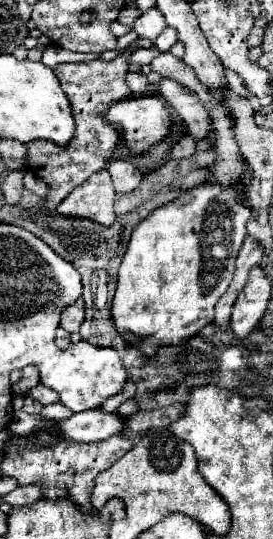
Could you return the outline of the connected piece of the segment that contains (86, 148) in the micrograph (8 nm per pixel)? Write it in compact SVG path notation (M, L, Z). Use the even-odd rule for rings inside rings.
M132 49L120 53L112 61L92 59L84 63L60 63L54 67L56 77L60 79L62 89L72 103L72 111L76 119L76 135L66 147L58 147L56 143L46 143L46 141L28 143L28 167L38 179L42 179L50 187L48 195L42 199L48 211L56 209L74 187L82 185L92 173L104 169L104 165L110 161L112 151L120 141L120 131L118 127L106 123L102 115L118 99L128 99L132 95L132 91L124 83L130 55Z

